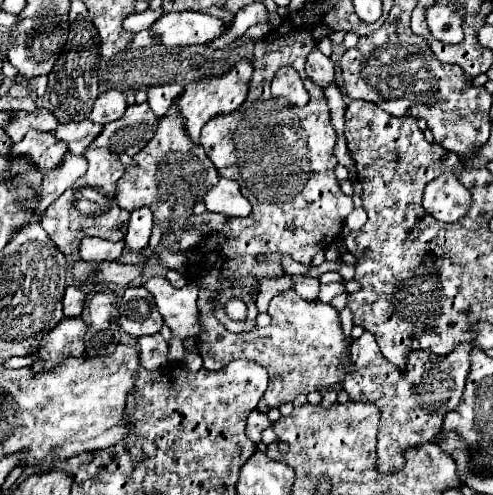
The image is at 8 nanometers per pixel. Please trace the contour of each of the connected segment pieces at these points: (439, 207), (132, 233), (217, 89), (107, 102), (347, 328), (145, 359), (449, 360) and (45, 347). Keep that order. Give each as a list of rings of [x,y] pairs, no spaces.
[[[443,174],[429,182],[423,194],[423,208],[441,222],[457,222],[469,212],[471,194],[455,174]]]
[[[139,208],[131,212],[129,218],[129,228],[127,228],[127,236],[125,236],[125,244],[133,250],[139,252],[149,244],[149,236],[151,236],[151,228],[153,228],[153,212],[149,208]]]
[[[241,60],[225,76],[219,76],[219,78],[203,78],[203,80],[191,82],[185,88],[183,96],[177,102],[177,108],[179,108],[181,116],[183,116],[185,130],[187,130],[187,134],[189,134],[189,138],[191,138],[193,144],[199,144],[199,134],[201,134],[203,124],[207,124],[207,120],[211,120],[215,116],[221,116],[221,114],[235,112],[245,102],[247,88],[249,88],[249,82],[251,82],[251,74],[253,74],[251,62],[249,60]]]
[[[107,90],[95,100],[95,106],[89,118],[97,124],[109,124],[113,120],[119,120],[125,114],[125,108],[127,108],[125,94],[117,90]]]
[[[345,307],[343,310],[340,311],[340,320],[343,328],[343,332],[349,340],[352,341],[351,338],[351,329],[353,327],[353,314],[351,310],[347,307]]]
[[[161,334],[143,336],[137,340],[139,344],[139,362],[143,368],[155,370],[167,362],[167,342]]]
[[[371,332],[351,344],[351,360],[355,362],[355,372],[347,374],[343,388],[349,400],[373,402],[381,412],[381,426],[377,432],[377,454],[379,472],[395,472],[403,468],[403,452],[407,448],[425,444],[443,426],[445,414],[455,410],[461,392],[465,388],[465,378],[469,374],[469,344],[461,344],[449,356],[433,356],[429,352],[411,352],[407,370],[401,372],[393,366],[381,352]]]
[[[65,318],[55,326],[41,342],[41,348],[37,350],[39,362],[35,362],[31,368],[35,372],[49,370],[53,364],[49,364],[47,358],[55,358],[55,366],[63,360],[63,356],[81,356],[85,352],[83,338],[87,332],[87,324],[81,318]]]

